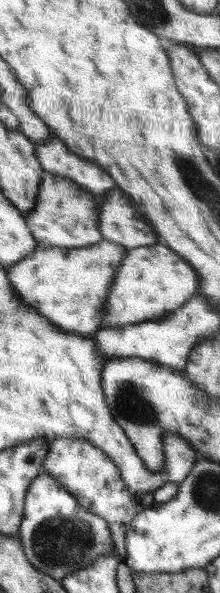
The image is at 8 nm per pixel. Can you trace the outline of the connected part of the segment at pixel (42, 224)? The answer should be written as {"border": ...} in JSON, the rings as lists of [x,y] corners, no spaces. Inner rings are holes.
{"border":[[[44,171],[37,199],[35,209],[24,219],[39,247],[84,248],[103,239],[99,232],[100,206],[77,182]]]}

